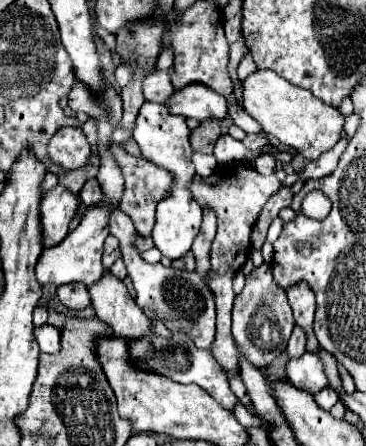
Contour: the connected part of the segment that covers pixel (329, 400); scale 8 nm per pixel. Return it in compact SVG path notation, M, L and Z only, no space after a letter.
M325 387L325 389L319 391L319 393L315 393L313 397L315 397L315 401L319 403L319 407L323 407L323 411L329 411L329 409L339 401L337 393L335 393L333 389L329 389L329 387Z

